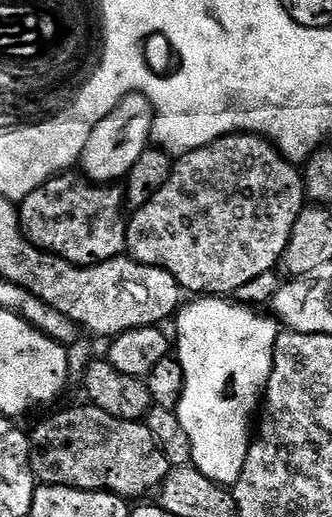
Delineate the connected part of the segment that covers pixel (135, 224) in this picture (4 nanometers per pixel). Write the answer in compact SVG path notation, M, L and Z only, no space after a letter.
M231 133L201 149L191 149L173 164L169 182L143 203L145 205L136 214L133 212L128 222L127 256L131 257L133 261L143 265L153 265L174 275L174 279L180 284L180 288L185 294L192 293L188 295L210 297L234 295L238 291L238 287L246 287L246 283L250 283L250 279L258 279L258 275L273 272L283 262L284 252L292 238L294 225L298 223L300 213L306 208L304 179L301 170L293 162L286 160L272 142L255 133Z

